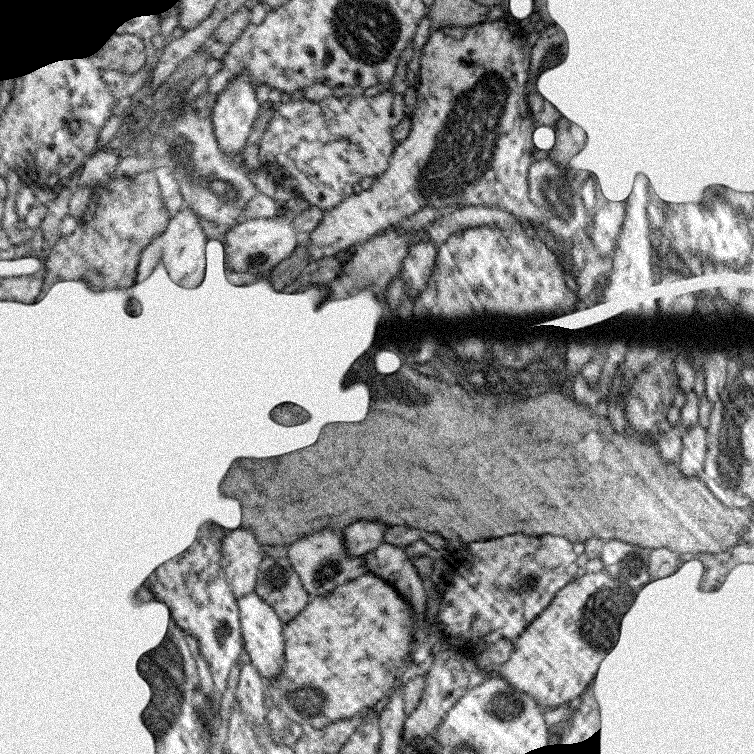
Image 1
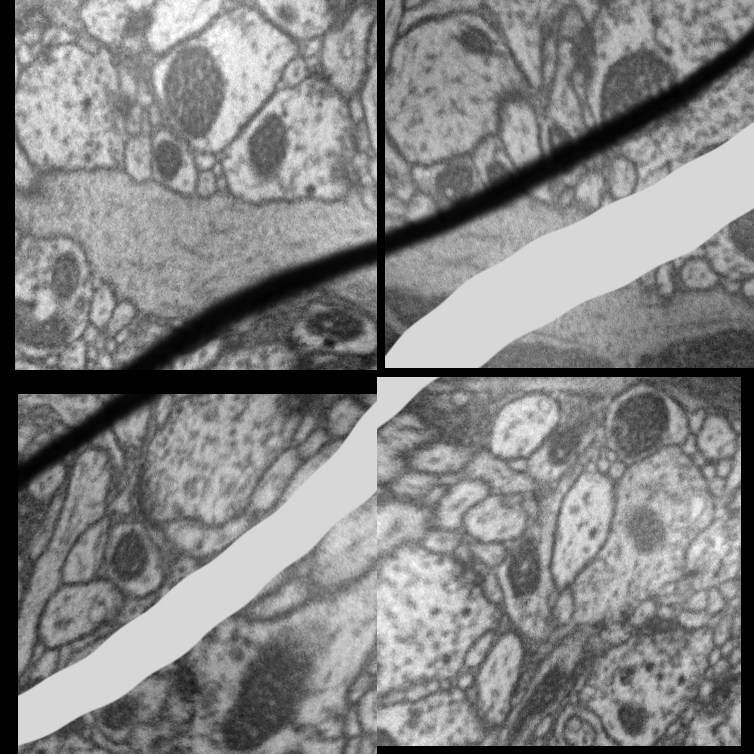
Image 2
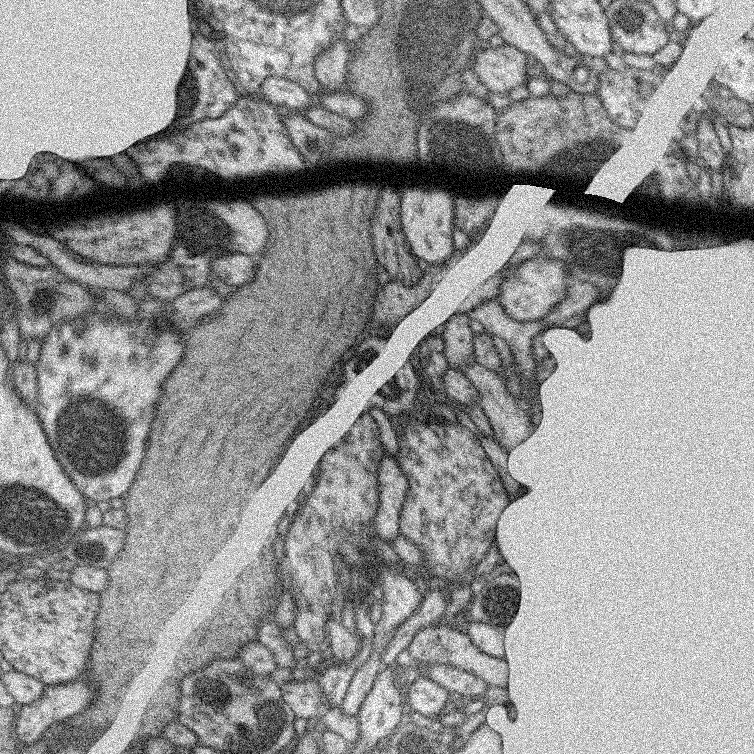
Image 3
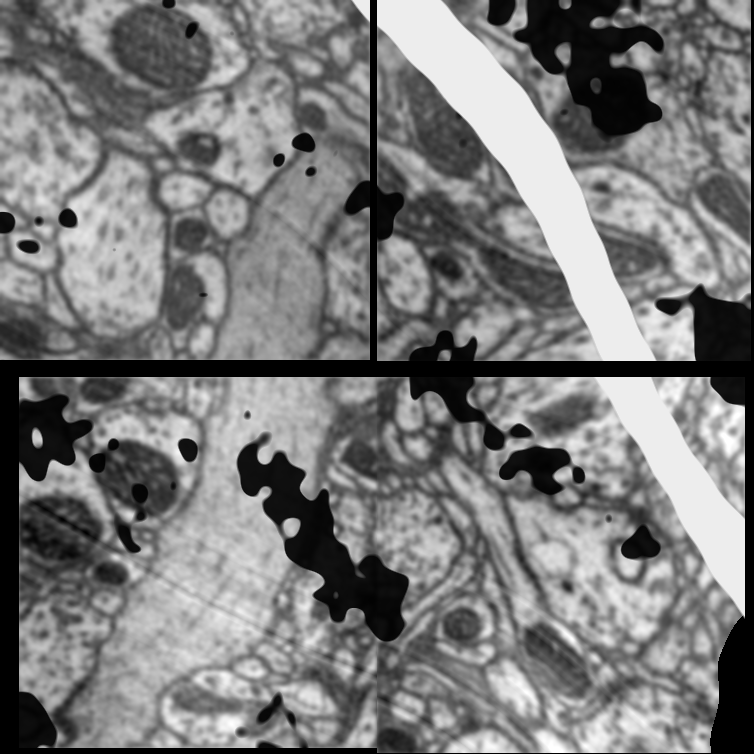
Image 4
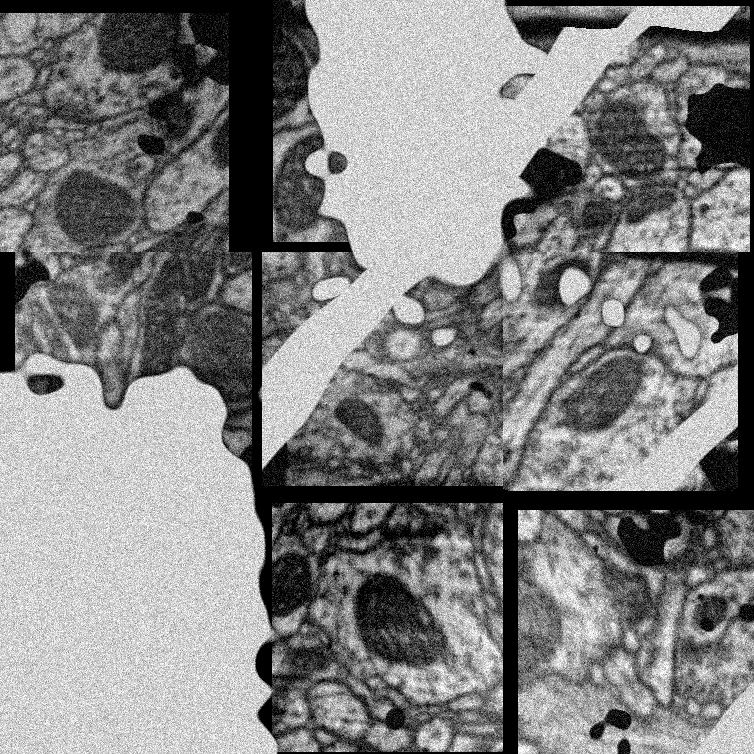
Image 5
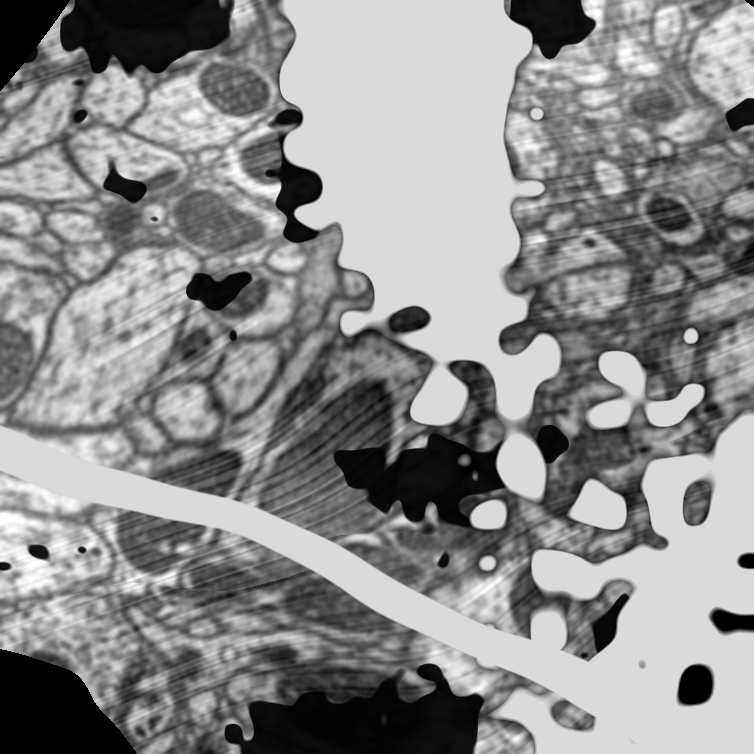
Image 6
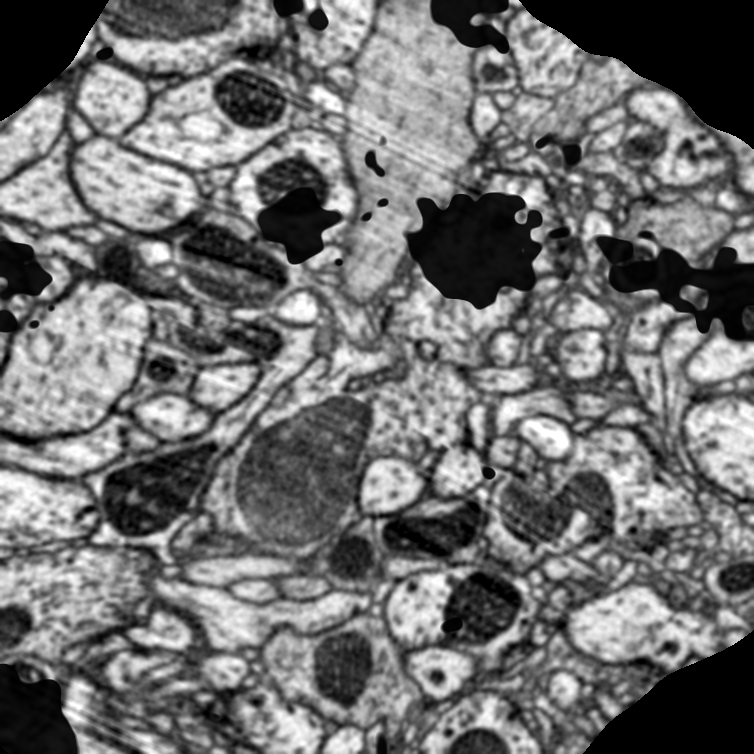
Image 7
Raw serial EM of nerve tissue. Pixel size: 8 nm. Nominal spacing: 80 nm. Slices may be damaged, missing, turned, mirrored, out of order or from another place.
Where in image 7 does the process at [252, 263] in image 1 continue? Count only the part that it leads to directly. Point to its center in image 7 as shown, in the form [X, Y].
[459, 470]

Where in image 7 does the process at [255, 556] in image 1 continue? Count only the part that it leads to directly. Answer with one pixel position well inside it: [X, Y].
[219, 387]

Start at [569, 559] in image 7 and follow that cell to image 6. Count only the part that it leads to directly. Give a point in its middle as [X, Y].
[613, 544]

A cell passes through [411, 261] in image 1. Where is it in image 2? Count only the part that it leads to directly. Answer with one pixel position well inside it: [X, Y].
[269, 486]

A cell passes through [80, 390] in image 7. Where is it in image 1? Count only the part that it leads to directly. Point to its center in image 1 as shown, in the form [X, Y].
[342, 655]

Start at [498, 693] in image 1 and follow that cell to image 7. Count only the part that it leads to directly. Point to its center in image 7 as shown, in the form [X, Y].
[113, 100]

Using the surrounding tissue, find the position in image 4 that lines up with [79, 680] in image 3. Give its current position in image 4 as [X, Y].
[74, 713]

